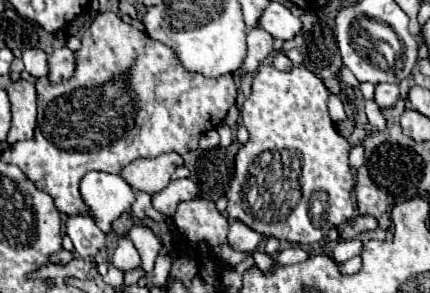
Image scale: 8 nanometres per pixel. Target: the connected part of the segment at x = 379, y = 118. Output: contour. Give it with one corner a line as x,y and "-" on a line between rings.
367,99
367,101
365,101
365,113
367,113
369,123
373,125
373,131
371,131
371,133
379,133
379,131
385,127
385,117
381,115
379,105
377,105
373,99

